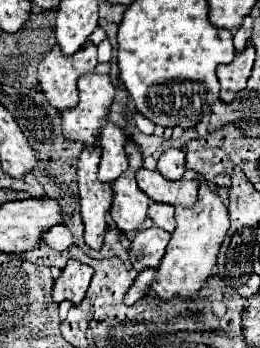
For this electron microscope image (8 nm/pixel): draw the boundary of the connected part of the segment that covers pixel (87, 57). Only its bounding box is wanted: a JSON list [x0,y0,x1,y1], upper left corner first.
[39,42,97,110]

